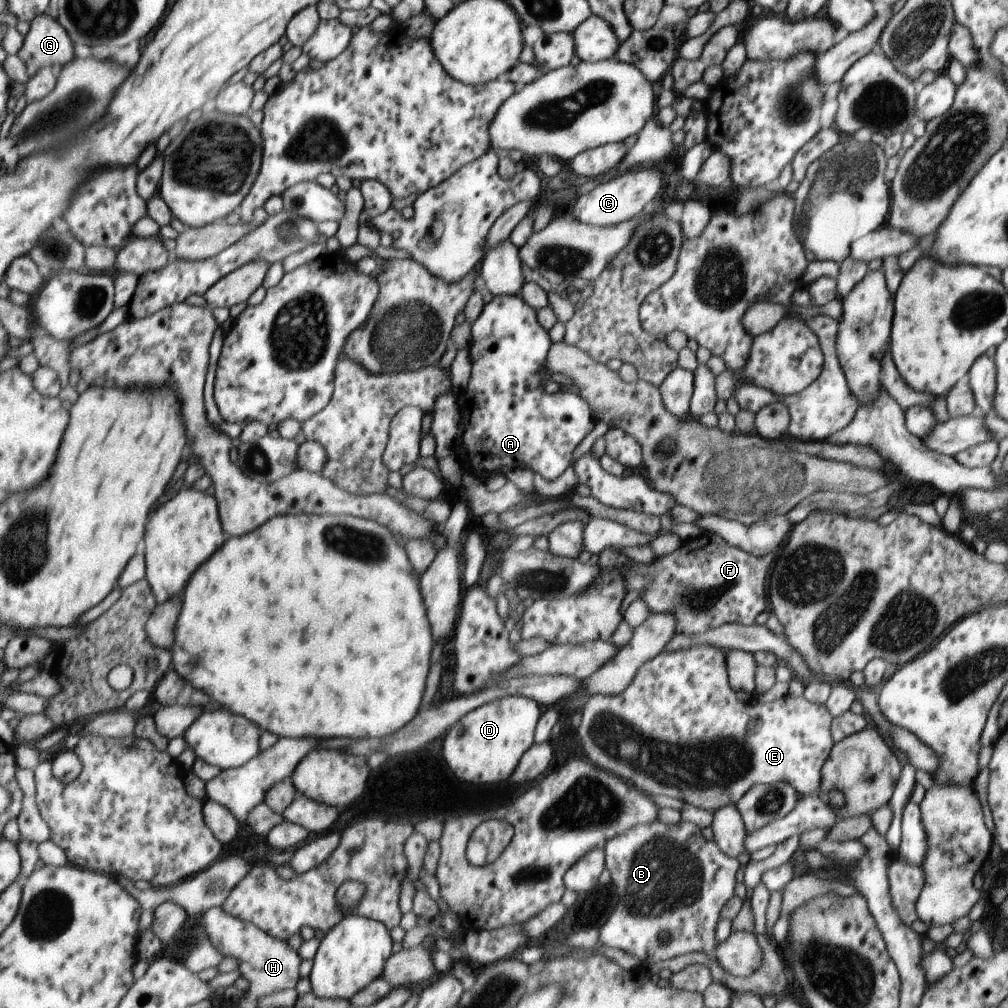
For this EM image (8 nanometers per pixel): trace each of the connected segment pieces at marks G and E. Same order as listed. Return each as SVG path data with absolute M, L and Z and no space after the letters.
M43 13L30 22L23 47L18 51L18 55L27 64L30 77L45 66L61 69L74 59L75 54L77 51L70 33L48 13Z
M707 644L691 646L691 648L683 648L683 650L675 650L675 652L661 651L659 656L654 656L651 659L651 664L647 664L647 668L643 668L643 672L639 672L639 680L635 680L635 684L629 684L623 692L619 692L615 696L593 694L583 704L579 726L572 731L577 736L579 746L583 749L590 763L631 783L641 792L645 792L645 794L677 798L683 803L708 810L709 812L729 804L734 805L755 784L771 785L777 782L787 782L801 796L818 792L819 782L822 780L821 770L823 764L826 762L827 756L835 743L830 735L830 723L833 722L833 717L829 714L826 706L808 701L803 695L794 696L788 694L767 703L737 701L735 691L731 690L727 680L725 654L723 652L724 650L707 646Z

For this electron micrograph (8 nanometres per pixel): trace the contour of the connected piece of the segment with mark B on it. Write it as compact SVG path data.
M651 822L651 824L641 824L629 830L623 830L621 834L613 836L602 848L604 854L604 869L607 870L609 874L609 882L615 884L617 888L617 896L619 896L619 902L615 906L615 910L609 914L609 918L601 925L598 930L598 942L599 944L610 947L617 948L618 950L623 950L631 956L635 956L637 960L645 962L646 964L653 964L654 962L661 962L661 960L667 960L669 958L674 958L675 956L683 956L689 952L703 952L709 955L710 952L718 944L718 939L716 935L716 927L719 920L719 914L725 906L725 902L731 898L733 894L733 884L735 884L735 870L739 868L737 864L737 859L729 858L725 856L723 852L718 848L718 845L707 840L703 840L701 832L699 832L699 827L688 822L676 822L672 825L661 824L661 822Z

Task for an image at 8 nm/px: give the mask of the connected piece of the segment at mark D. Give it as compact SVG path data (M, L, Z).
M508 695L483 702L446 729L441 744L442 756L459 780L483 784L505 781L533 744L531 736L537 720L539 706L525 696Z

